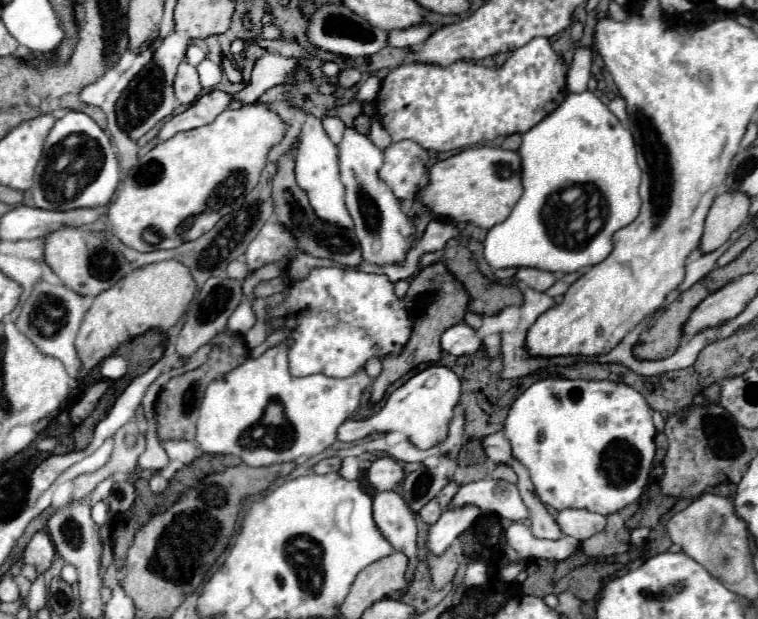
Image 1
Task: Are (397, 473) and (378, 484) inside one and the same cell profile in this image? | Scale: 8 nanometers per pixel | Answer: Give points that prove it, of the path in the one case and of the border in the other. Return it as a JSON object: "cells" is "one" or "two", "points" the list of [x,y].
{"cells":"one","points":[[388,478]]}

